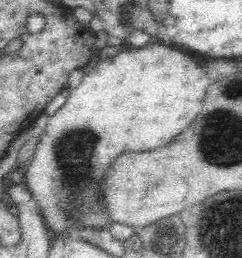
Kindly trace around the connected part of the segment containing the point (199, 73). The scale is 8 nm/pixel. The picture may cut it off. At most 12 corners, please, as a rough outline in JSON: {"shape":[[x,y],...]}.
{"shape":[[156,39],[100,60],[25,174],[49,232],[109,227],[109,160],[201,112],[204,59]]}

